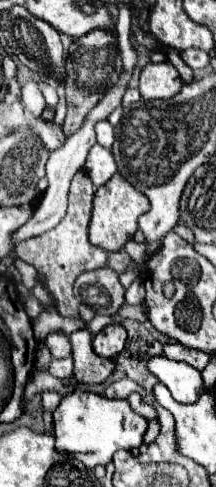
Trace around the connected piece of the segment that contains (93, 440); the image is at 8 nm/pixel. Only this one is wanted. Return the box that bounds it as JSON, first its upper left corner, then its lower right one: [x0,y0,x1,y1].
[54,384,148,468]

